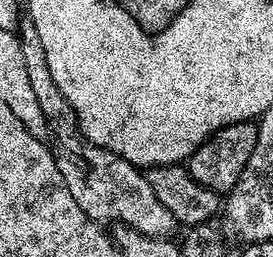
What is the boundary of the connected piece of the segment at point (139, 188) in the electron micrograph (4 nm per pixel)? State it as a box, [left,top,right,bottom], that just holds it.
[18,21,178,239]

